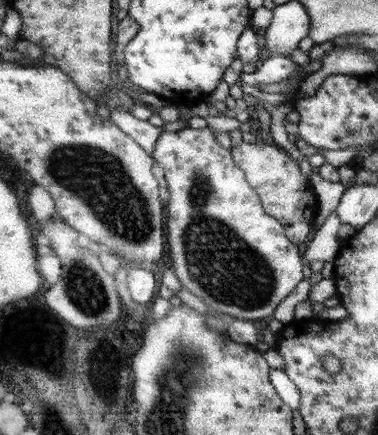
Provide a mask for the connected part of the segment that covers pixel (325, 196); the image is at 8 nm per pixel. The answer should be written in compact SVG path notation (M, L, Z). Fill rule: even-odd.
M315 171L309 177L308 183L313 189L317 204L316 214L313 218L313 228L317 230L323 220L336 210L342 192L346 188L339 181L329 182L328 180L323 180Z

